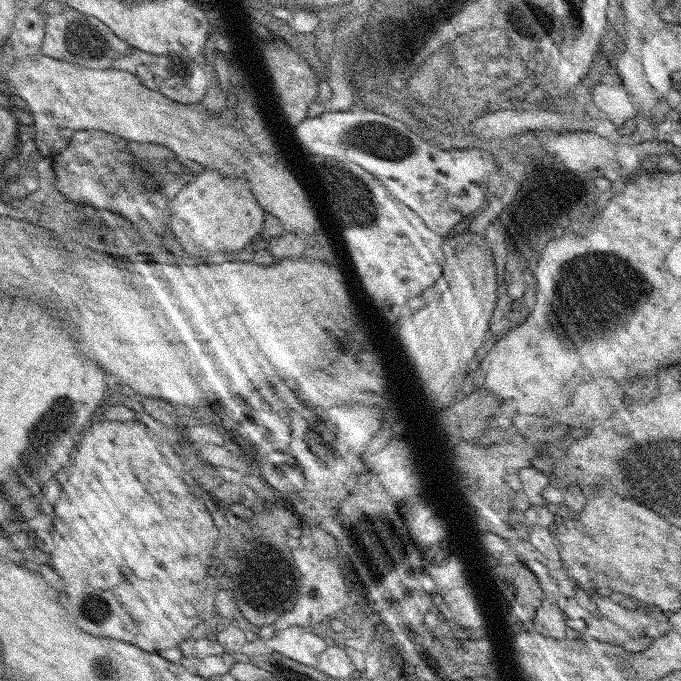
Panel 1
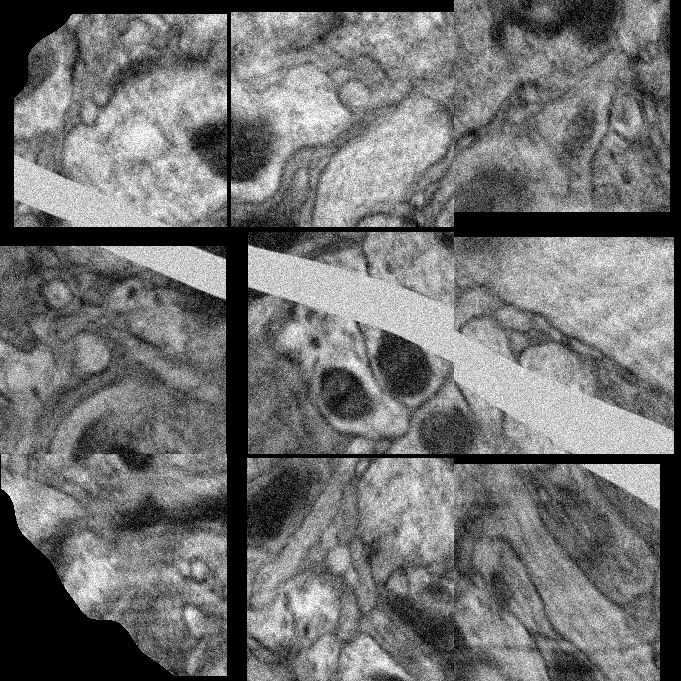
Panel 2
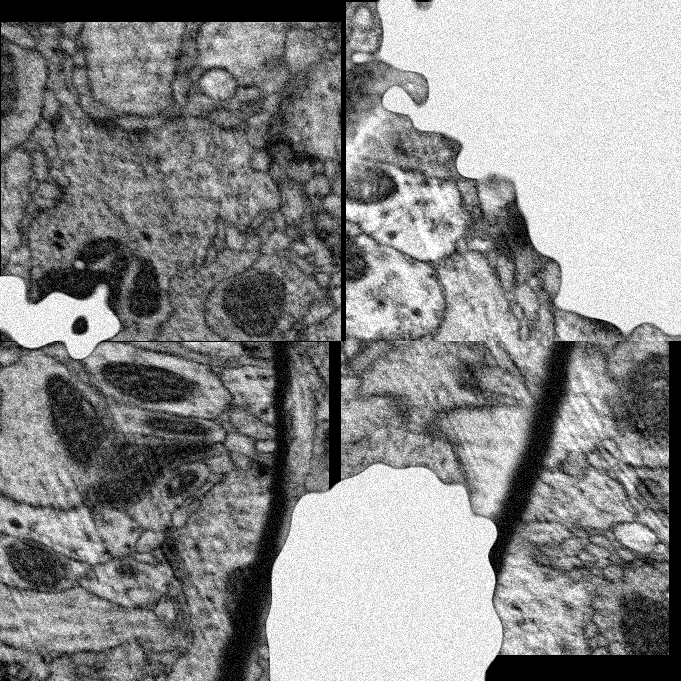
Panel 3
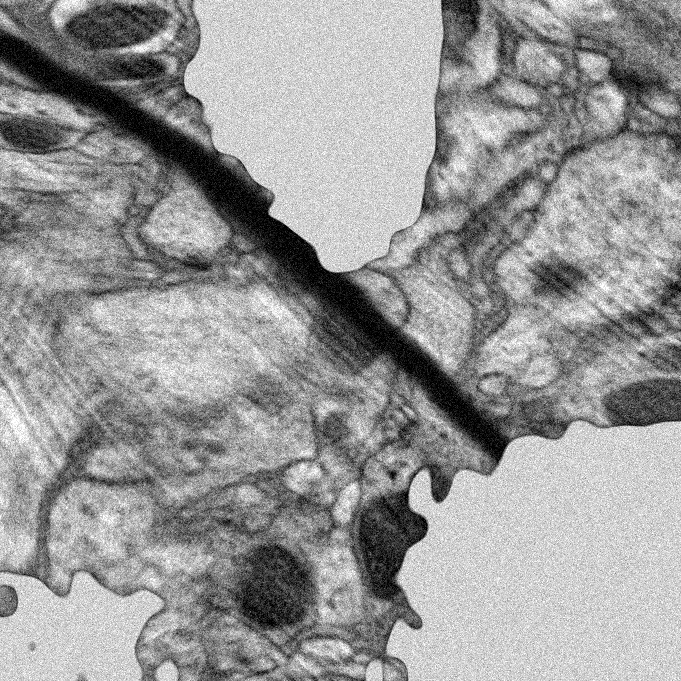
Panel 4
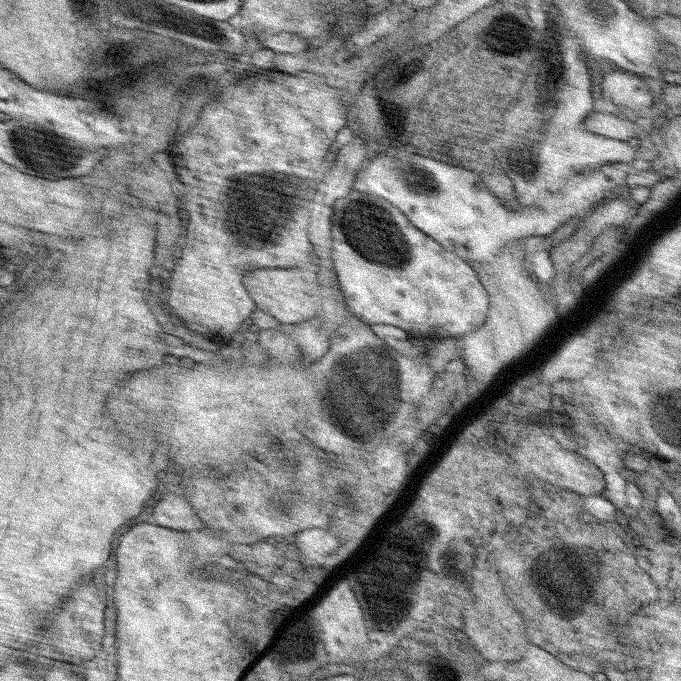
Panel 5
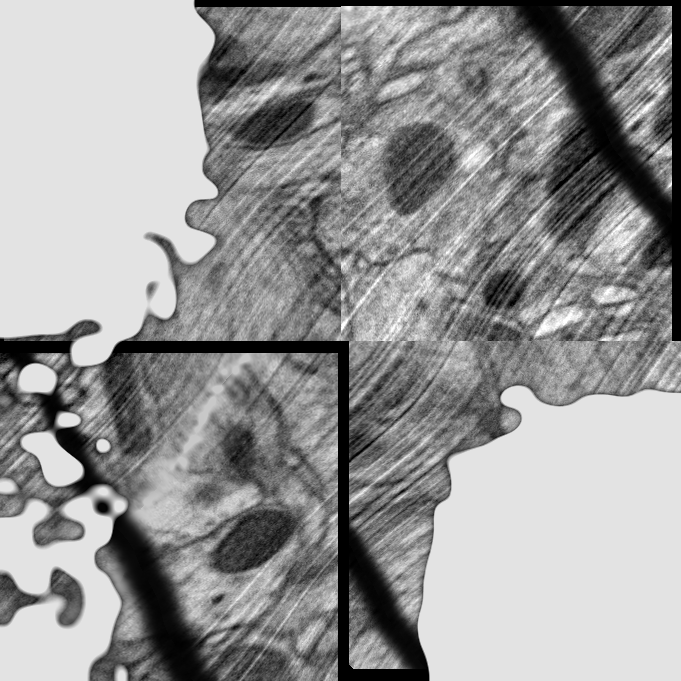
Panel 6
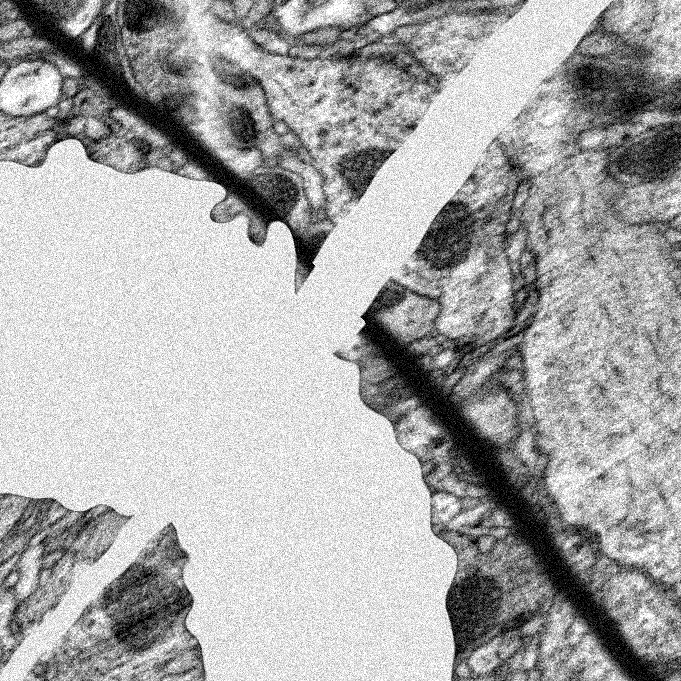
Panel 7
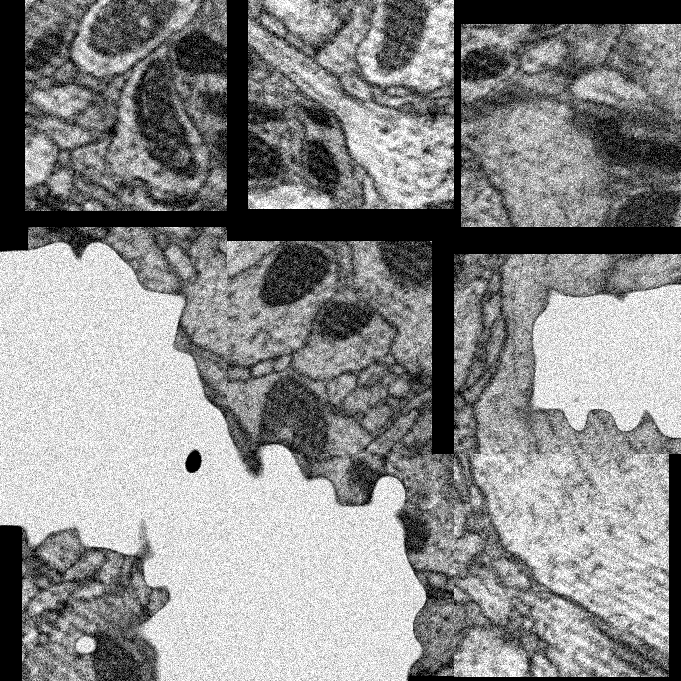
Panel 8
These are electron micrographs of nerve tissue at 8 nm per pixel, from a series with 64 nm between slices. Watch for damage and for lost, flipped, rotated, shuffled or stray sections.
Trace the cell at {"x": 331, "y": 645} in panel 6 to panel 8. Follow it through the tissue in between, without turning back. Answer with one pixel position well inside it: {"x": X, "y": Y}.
{"x": 360, "y": 400}

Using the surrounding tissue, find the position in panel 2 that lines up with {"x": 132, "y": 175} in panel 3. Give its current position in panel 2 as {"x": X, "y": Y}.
{"x": 464, "y": 54}

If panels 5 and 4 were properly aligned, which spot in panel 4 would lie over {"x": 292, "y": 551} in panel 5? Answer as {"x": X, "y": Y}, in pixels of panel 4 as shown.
{"x": 274, "y": 486}

